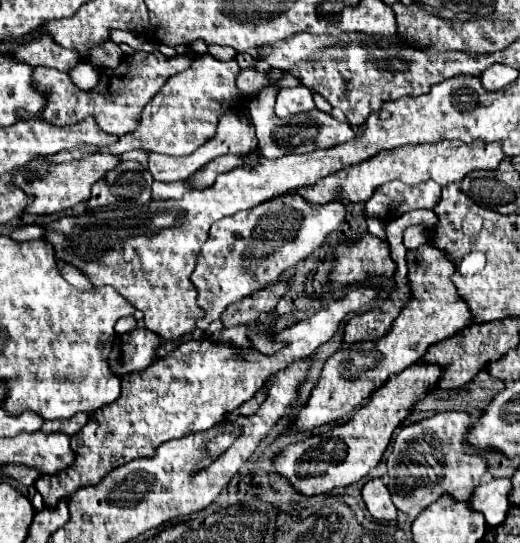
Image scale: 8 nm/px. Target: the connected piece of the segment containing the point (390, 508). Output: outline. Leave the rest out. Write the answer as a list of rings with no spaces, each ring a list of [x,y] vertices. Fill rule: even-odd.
[[[369,479],[363,485],[361,495],[363,495],[365,507],[369,509],[373,519],[389,521],[389,523],[393,523],[397,519],[397,509],[391,501],[391,493],[389,493],[389,489],[385,487],[385,483],[381,479]]]

